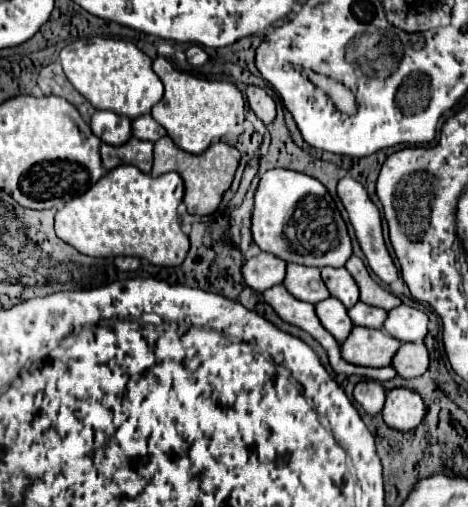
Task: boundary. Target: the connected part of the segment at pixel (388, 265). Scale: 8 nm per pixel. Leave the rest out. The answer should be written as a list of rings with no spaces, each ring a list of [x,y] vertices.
[[[347,175],[347,177],[343,177],[343,179],[339,181],[339,185],[337,185],[337,195],[339,195],[339,199],[341,199],[341,203],[343,203],[343,207],[345,207],[347,215],[349,215],[349,221],[351,221],[351,225],[353,225],[353,229],[355,229],[355,237],[357,237],[357,241],[359,241],[359,245],[361,245],[361,251],[365,253],[367,263],[369,263],[369,267],[373,269],[373,273],[375,273],[381,281],[385,281],[385,283],[395,281],[395,279],[397,279],[397,269],[395,269],[395,263],[393,263],[393,259],[391,259],[391,255],[389,255],[389,251],[387,251],[383,233],[381,233],[381,215],[379,215],[379,209],[377,209],[377,207],[373,205],[373,201],[369,199],[369,195],[367,195],[367,191],[363,189],[363,185],[361,185],[359,181],[355,181],[351,175]]]

